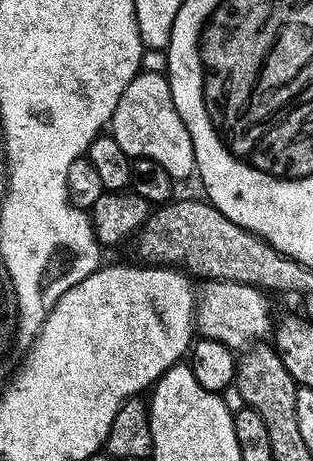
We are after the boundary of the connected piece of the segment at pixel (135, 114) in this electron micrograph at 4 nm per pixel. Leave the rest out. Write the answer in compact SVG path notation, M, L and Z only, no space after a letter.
M144 71L134 76L131 84L127 84L123 96L119 96L119 104L113 113L111 133L115 144L119 144L119 148L123 148L131 160L155 160L155 164L160 164L174 180L194 177L195 152L191 144L191 132L187 132L187 124L183 124L175 108L169 79L165 74Z

